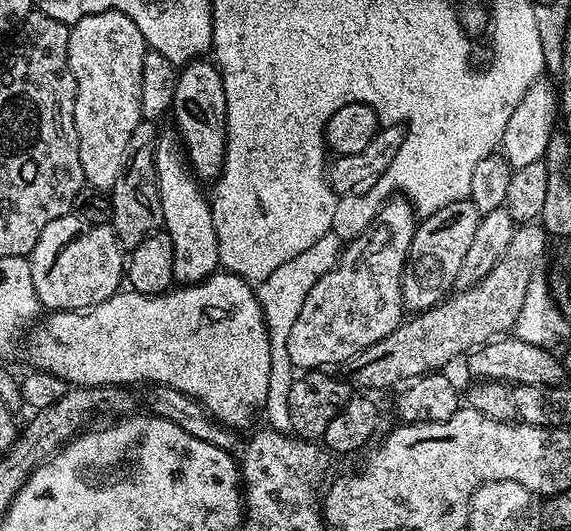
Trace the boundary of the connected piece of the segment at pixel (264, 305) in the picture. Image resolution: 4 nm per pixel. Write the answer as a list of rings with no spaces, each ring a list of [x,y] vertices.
[[[331,232],[318,238],[316,244],[309,245],[304,253],[299,253],[290,261],[285,261],[278,269],[273,269],[265,281],[256,286],[258,303],[261,305],[266,331],[269,333],[269,390],[266,394],[266,405],[263,417],[272,430],[283,434],[292,432],[292,422],[289,414],[289,391],[296,380],[295,368],[289,358],[289,334],[297,315],[301,311],[304,299],[321,276],[335,267],[343,248],[343,240]]]

